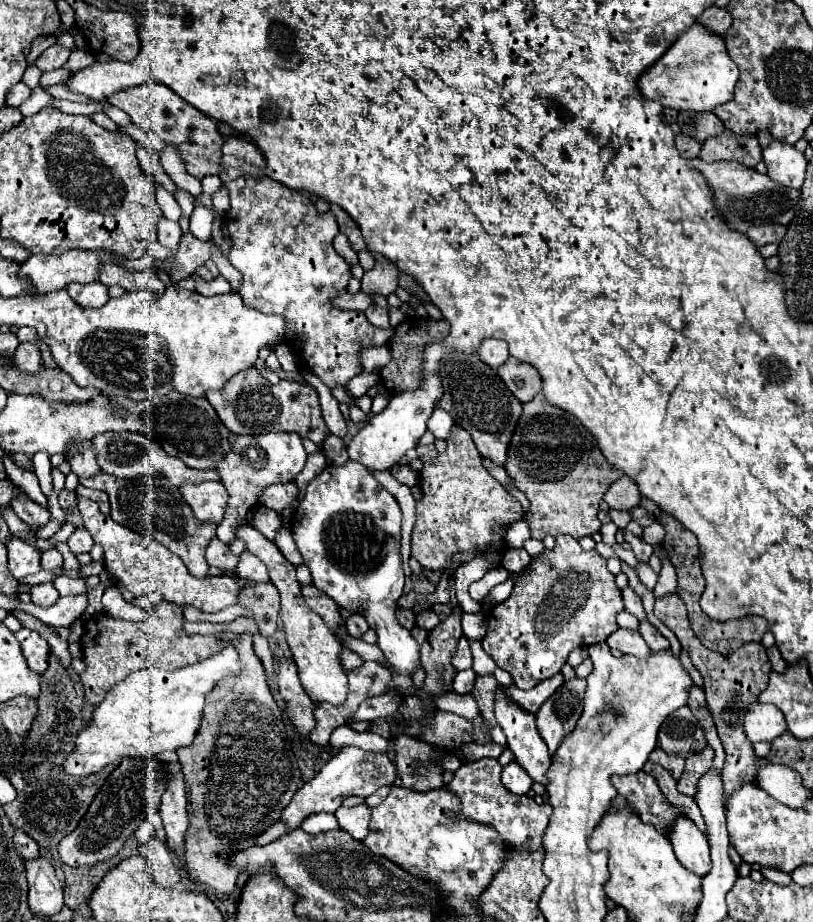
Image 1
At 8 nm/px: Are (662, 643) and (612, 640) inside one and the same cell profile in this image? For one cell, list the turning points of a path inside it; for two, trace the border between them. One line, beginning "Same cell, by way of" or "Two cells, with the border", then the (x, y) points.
Two cells, with the border (638, 630), (638, 632), (641, 634), (641, 637), (643, 637), (643, 639), (645, 640), (645, 643), (647, 643), (647, 645), (649, 646), (650, 651)

